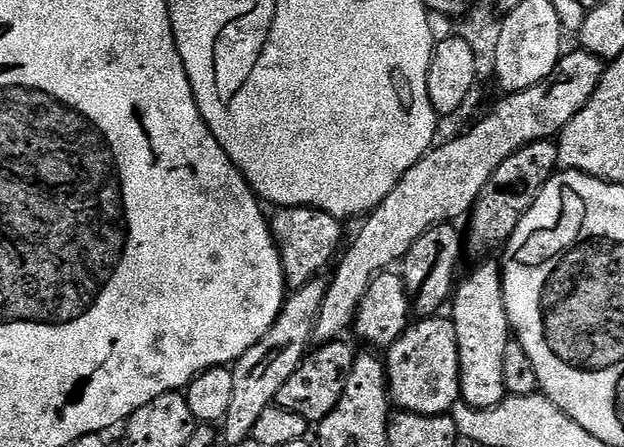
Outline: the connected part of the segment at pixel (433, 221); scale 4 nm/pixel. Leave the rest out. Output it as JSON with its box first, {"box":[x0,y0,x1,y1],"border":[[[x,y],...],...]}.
{"box":[314,47,604,342],"border":[[[581,47],[575,50],[561,57],[552,75],[545,77],[540,85],[503,96],[503,101],[479,125],[472,126],[463,137],[454,137],[442,146],[431,148],[399,179],[390,194],[361,222],[362,230],[355,235],[354,246],[341,254],[334,282],[331,280],[326,286],[324,303],[314,328],[315,342],[339,340],[345,334],[342,332],[353,326],[354,315],[370,282],[387,272],[393,261],[394,264],[401,262],[424,231],[437,225],[458,223],[461,217],[463,220],[504,159],[525,145],[557,138],[562,128],[572,123],[574,116],[598,90],[604,72],[604,63],[599,57]]]}

